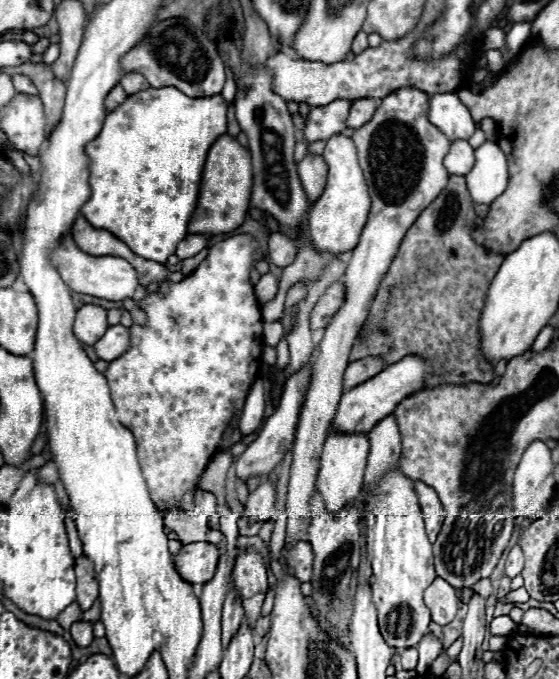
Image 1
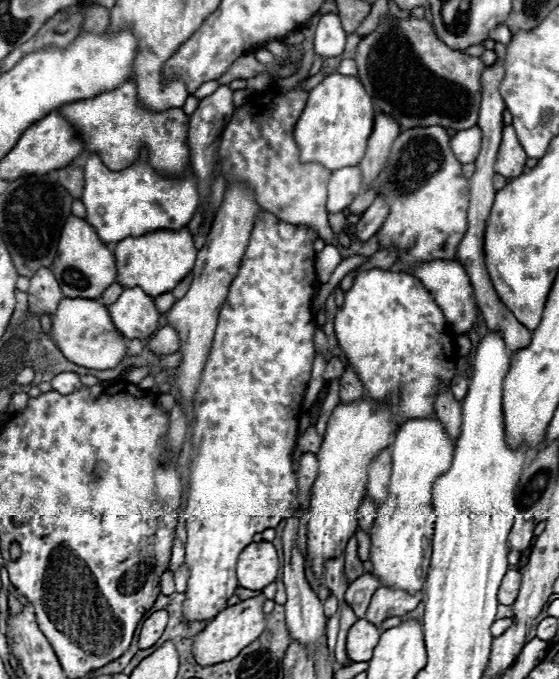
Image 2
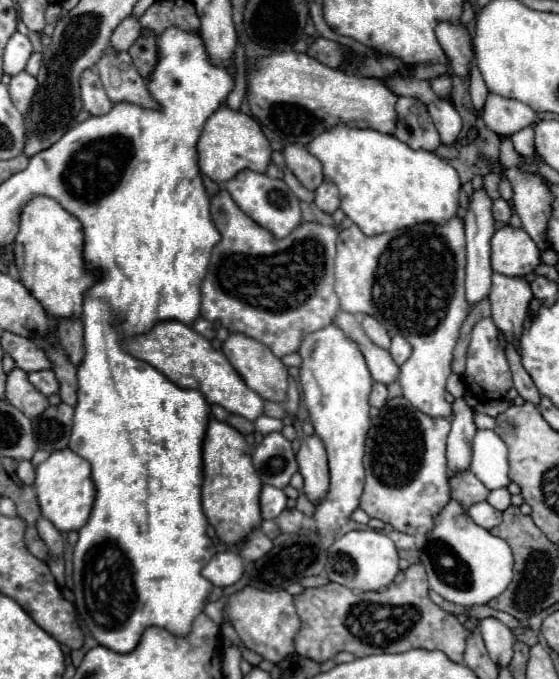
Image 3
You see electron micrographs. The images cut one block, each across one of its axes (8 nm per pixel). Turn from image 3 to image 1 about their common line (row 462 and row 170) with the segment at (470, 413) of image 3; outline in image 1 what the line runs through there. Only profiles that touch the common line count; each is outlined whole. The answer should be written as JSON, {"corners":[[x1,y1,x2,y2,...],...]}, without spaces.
{"corners":[[454,140,450,146,450,152,444,158,444,166,450,174,464,176,472,170,474,164,474,148,468,144,468,140]]}

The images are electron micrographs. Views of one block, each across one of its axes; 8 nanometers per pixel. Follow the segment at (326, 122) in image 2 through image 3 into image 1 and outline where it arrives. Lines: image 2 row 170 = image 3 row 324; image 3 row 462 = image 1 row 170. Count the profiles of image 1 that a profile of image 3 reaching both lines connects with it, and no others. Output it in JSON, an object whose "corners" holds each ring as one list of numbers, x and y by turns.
{"corners":[[340,134,332,136,322,156,328,164,328,184,322,196,312,204,308,212,308,236,310,236,312,246,318,252,342,254,342,252,354,250,354,246,358,244,360,232,370,212,370,194,368,194,362,168,356,158,356,148,350,138,340,136]]}

